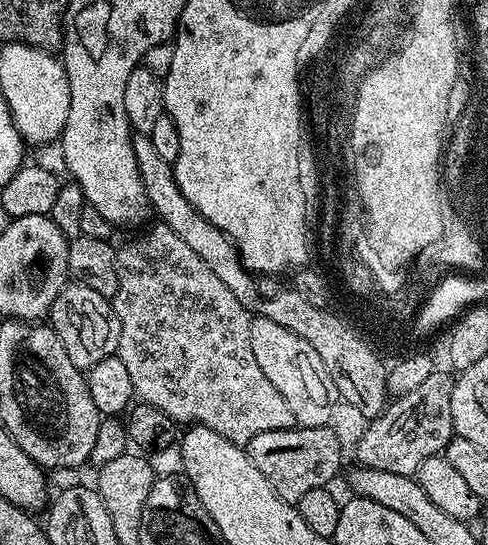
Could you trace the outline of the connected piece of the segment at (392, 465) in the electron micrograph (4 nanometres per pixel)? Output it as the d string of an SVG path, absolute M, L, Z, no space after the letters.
M435 369L417 389L388 402L382 415L368 422L364 437L353 448L353 455L359 458L356 460L362 466L383 469L385 473L414 476L421 461L429 461L429 457L445 451L455 435L451 408L455 379L444 371Z

